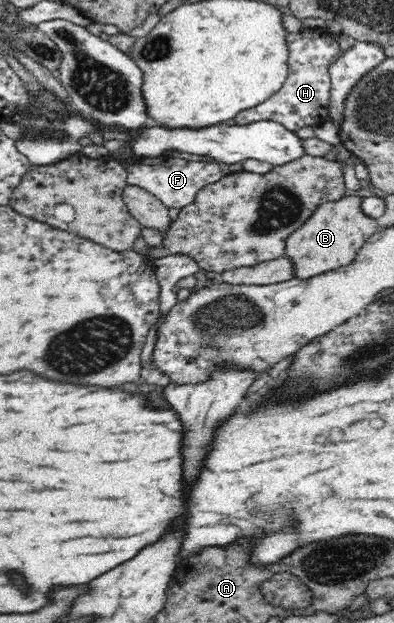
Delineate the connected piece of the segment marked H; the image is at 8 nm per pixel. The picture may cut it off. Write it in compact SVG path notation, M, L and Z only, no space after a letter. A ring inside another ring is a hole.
M326 29L301 30L297 33L288 33L287 75L280 90L276 91L268 100L258 106L239 112L234 118L234 124L246 126L252 122L270 120L280 123L286 130L298 131L308 124L322 123L330 120L328 115L329 90L331 87L328 74L330 61L339 53L337 36Z

